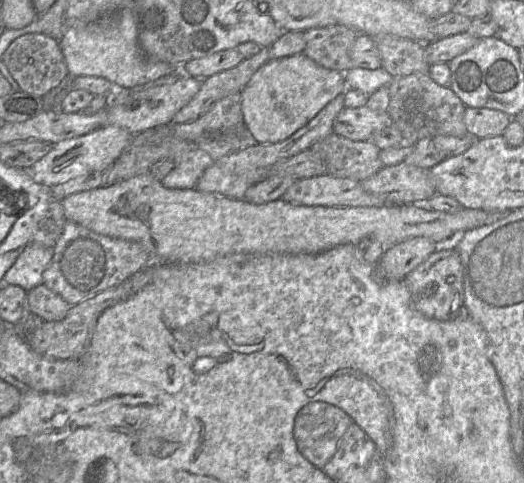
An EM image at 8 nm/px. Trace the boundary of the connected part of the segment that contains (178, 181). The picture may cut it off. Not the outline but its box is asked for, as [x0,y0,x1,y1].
[161,147,213,189]

